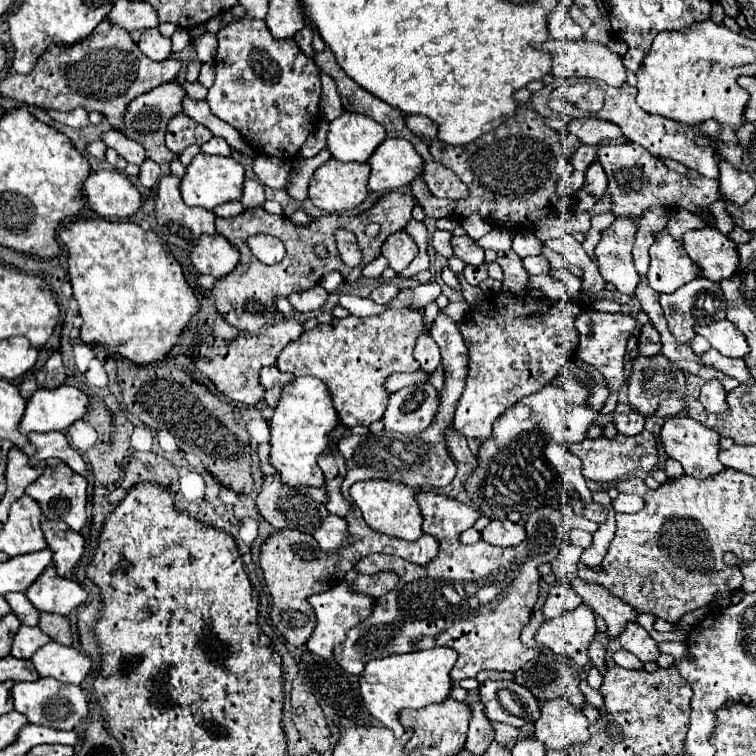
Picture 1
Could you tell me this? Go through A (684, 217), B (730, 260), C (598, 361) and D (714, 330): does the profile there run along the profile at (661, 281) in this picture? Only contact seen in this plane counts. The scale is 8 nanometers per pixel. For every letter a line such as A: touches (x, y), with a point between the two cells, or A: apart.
A: touches (672, 236)
B: touches (691, 259)
C: apart
D: apart

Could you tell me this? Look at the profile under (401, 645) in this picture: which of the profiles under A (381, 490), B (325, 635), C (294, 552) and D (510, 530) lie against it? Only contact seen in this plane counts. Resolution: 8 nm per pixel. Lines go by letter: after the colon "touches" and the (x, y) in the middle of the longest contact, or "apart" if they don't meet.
A: touches (419, 511)
B: touches (353, 627)
C: touches (403, 557)
D: touches (522, 540)

